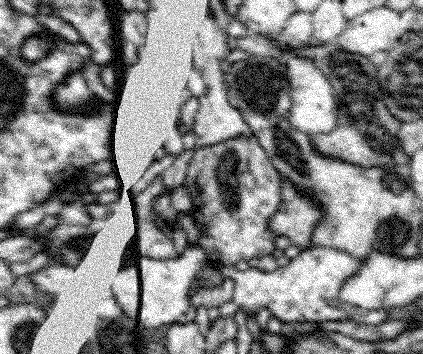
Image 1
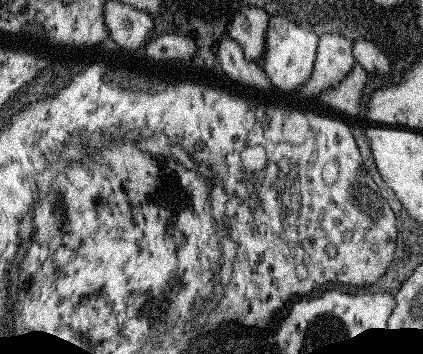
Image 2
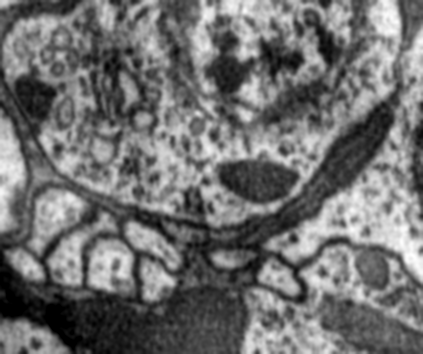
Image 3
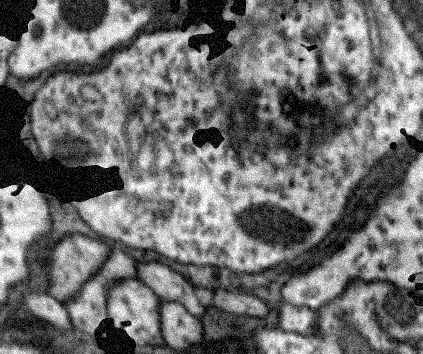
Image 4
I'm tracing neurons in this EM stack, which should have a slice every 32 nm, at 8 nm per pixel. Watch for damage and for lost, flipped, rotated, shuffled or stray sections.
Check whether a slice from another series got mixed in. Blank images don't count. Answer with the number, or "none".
1

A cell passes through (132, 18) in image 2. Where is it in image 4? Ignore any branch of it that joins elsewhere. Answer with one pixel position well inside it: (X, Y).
(301, 320)

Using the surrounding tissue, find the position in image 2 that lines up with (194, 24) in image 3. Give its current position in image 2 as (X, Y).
(201, 249)

